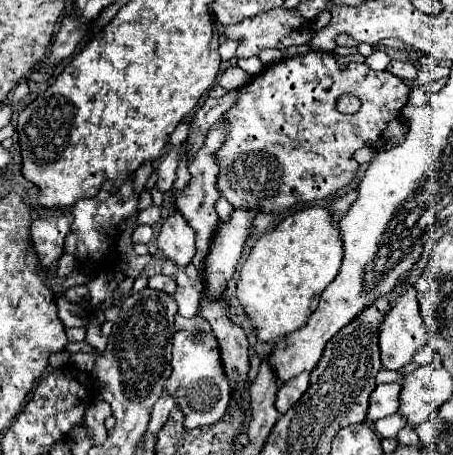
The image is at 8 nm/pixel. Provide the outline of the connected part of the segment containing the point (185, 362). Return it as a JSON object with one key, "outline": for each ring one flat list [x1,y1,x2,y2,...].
{"outline":[[176,315,176,333,172,343,172,375,166,381,166,393,176,397,176,407,184,413,184,429,190,431,220,421,228,409,232,389,210,323,200,315,194,315,194,319,182,319]]}

